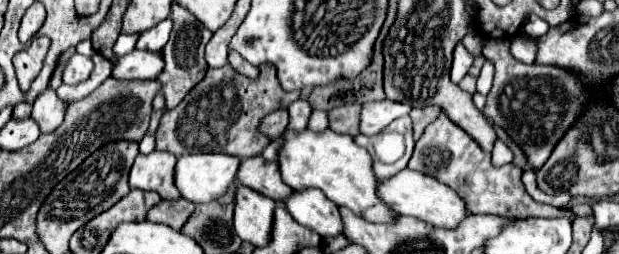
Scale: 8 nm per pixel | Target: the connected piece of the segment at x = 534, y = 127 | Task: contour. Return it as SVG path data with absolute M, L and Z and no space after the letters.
M508 38L488 40L482 54L496 64L494 84L488 94L484 114L502 126L514 142L518 142L528 156L528 164L538 170L548 160L552 146L560 140L560 134L564 134L564 130L568 130L568 126L578 118L580 110L584 110L590 100L588 90L580 86L580 78L576 78L576 74L556 70L556 66L522 64L514 60Z

